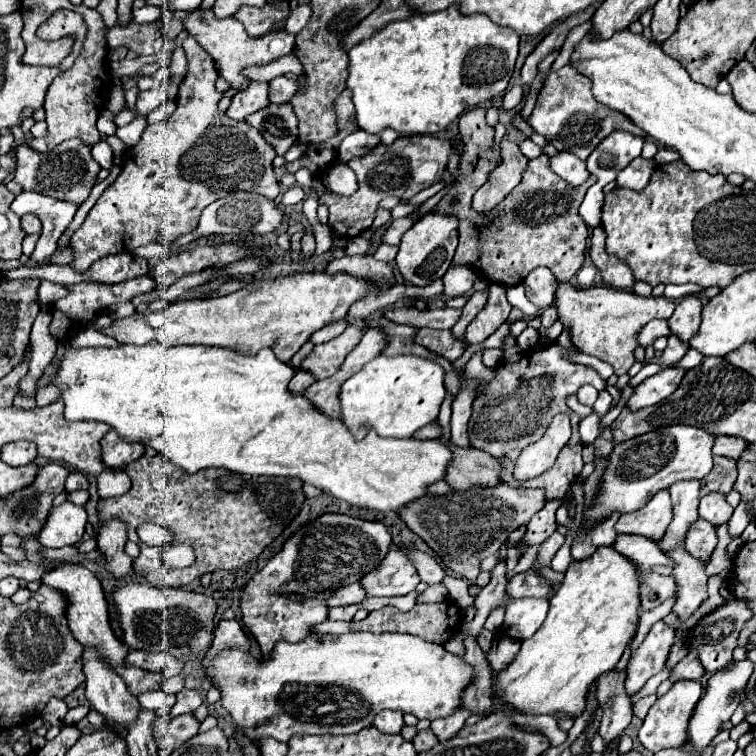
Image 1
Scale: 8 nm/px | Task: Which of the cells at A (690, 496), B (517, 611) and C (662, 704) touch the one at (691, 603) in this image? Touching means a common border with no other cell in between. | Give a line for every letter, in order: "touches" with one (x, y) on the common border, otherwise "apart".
A: touches (675, 547)
B: apart
C: apart

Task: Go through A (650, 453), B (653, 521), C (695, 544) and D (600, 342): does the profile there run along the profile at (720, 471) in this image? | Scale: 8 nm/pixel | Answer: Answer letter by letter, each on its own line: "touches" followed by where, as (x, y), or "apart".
A: touches (710, 470)
B: apart
C: apart
D: apart

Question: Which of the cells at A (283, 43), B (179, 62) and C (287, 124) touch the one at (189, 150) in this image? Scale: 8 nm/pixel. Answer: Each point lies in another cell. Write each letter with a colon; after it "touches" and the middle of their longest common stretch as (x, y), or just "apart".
A: touches (206, 51)
B: touches (185, 58)
C: touches (261, 135)

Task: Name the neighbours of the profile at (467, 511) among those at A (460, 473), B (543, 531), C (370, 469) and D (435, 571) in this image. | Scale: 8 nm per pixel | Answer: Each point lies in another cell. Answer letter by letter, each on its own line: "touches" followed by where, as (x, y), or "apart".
A: touches (475, 486)
B: touches (536, 512)
C: touches (411, 501)
D: touches (443, 568)

